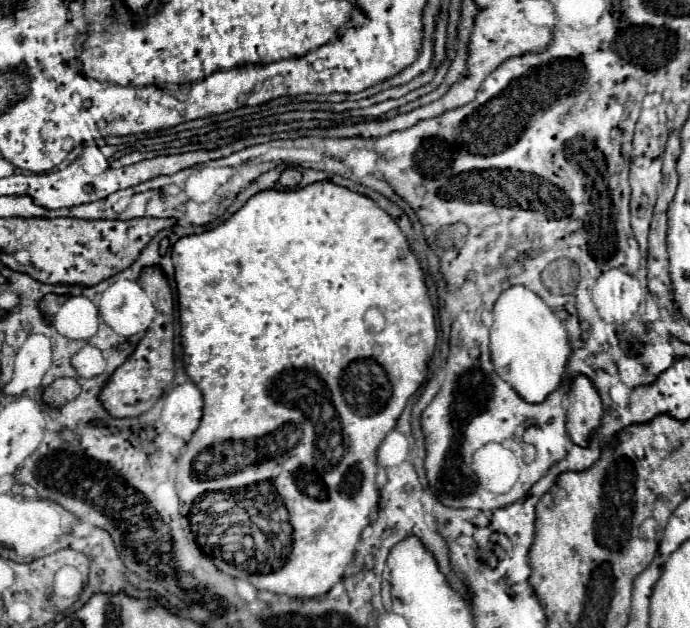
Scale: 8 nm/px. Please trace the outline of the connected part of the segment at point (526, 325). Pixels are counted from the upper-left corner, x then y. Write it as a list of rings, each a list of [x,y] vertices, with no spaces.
[[[514,285],[494,303],[494,323],[490,327],[490,353],[496,373],[528,403],[540,403],[552,393],[566,371],[570,357],[568,335],[552,309],[530,289]]]

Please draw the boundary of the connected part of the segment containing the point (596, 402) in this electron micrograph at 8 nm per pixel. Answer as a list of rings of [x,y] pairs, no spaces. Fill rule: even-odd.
[[[576,375],[568,391],[566,431],[574,443],[588,443],[588,435],[600,427],[604,407],[594,383],[586,375]]]

